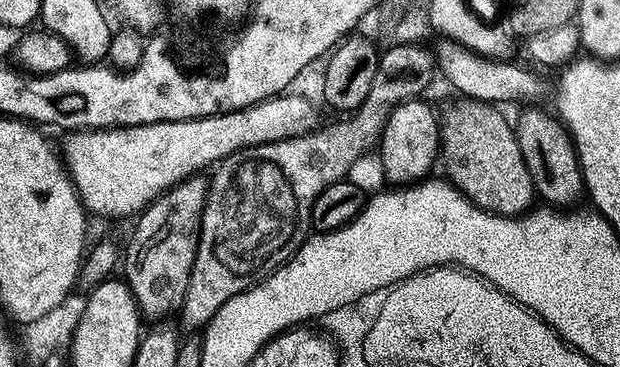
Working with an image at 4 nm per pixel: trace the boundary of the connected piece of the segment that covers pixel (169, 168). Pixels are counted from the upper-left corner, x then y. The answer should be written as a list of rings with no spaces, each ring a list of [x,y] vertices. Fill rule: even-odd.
[[[289,91],[286,92],[284,95],[278,95],[276,97],[271,98],[270,101],[260,101],[259,103],[252,105],[251,107],[247,109],[238,109],[234,113],[217,113],[216,116],[214,117],[200,117],[199,119],[191,119],[190,121],[160,121],[159,123],[151,123],[150,125],[127,125],[124,127],[118,127],[115,129],[95,129],[92,131],[73,131],[68,134],[69,137],[65,141],[65,149],[63,145],[63,160],[76,184],[77,191],[81,195],[81,200],[88,212],[90,214],[93,213],[98,213],[99,216],[101,217],[132,217],[136,218],[138,215],[142,214],[145,212],[146,209],[148,209],[155,201],[157,201],[158,198],[164,196],[165,193],[169,192],[170,189],[174,188],[177,186],[181,181],[186,181],[187,178],[192,177],[194,175],[200,174],[202,171],[201,169],[205,169],[208,167],[208,165],[213,165],[216,166],[218,163],[216,161],[221,161],[224,159],[224,157],[229,157],[232,158],[234,155],[240,154],[242,151],[247,150],[247,149],[253,149],[257,145],[266,145],[267,143],[275,143],[276,141],[286,141],[287,139],[291,139],[292,137],[302,137],[304,133],[312,133],[314,130],[318,128],[319,122],[317,122],[317,109],[315,106],[312,105],[311,102],[308,101],[307,98],[305,97],[300,97],[299,94],[293,93],[294,91]]]

